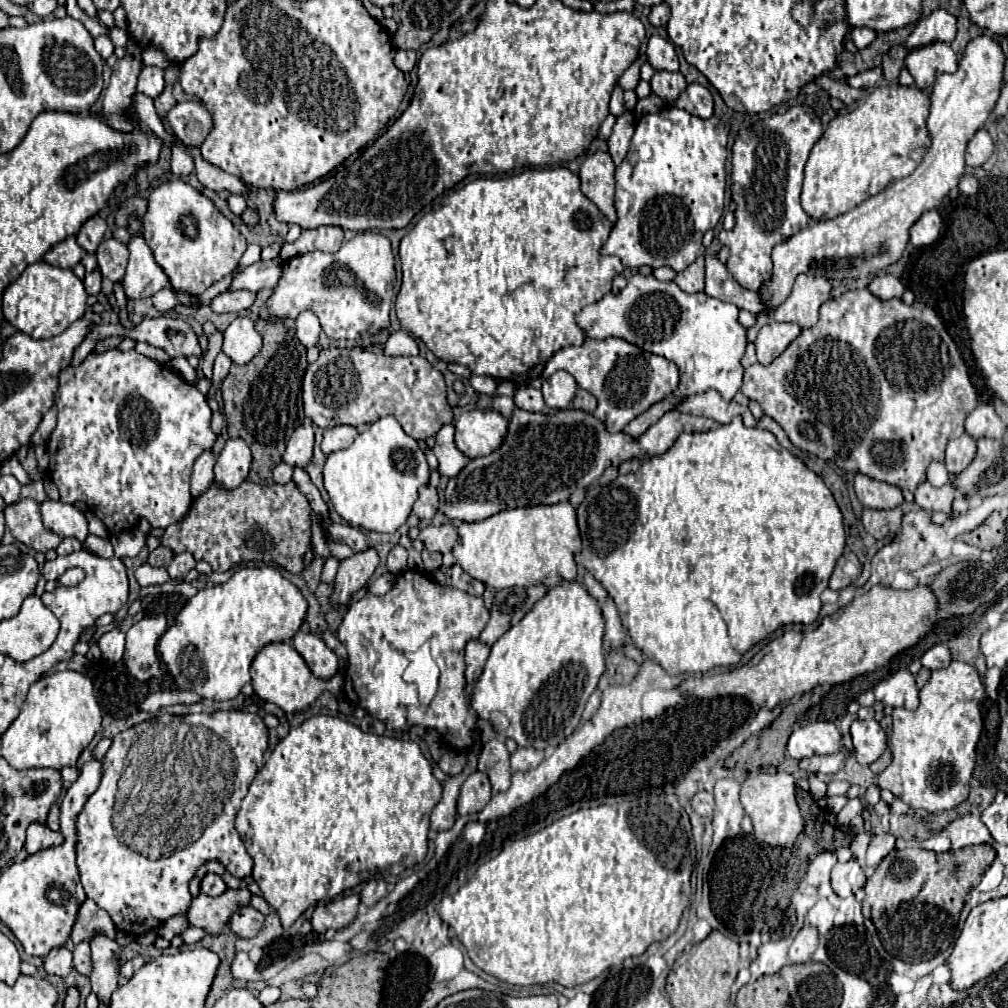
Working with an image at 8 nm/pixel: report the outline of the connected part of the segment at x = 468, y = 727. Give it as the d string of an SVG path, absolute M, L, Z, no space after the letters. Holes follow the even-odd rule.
M403 571L385 597L367 593L349 605L341 621L337 635L347 647L349 657L343 685L347 699L365 709L371 717L383 721L391 731L407 731L409 725L431 727L443 737L453 737L447 739L451 747L467 751L475 739L477 719L469 715L465 701L463 655L467 641L479 637L487 619L489 611L485 609L483 599L469 597L455 587L439 585L431 581L425 571ZM417 645L429 645L429 653L441 669L441 693L437 693L429 707L421 705L417 685L403 677L411 663L407 653L417 651Z

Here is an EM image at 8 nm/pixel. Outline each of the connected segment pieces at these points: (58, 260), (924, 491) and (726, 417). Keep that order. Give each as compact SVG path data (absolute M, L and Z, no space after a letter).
M67 237L63 241L59 241L57 245L53 245L47 253L45 253L45 261L49 265L55 267L65 267L65 269L73 269L81 257L85 255L85 249L79 247L79 243L75 241L75 237Z
M951 473L949 481L943 487L933 487L929 481L921 483L917 487L917 491L915 491L915 503L921 509L927 509L931 513L935 513L935 511L949 513L951 505L953 505L955 491L957 491L957 487L955 487L955 475Z
M703 393L703 395L681 397L681 401L677 403L675 409L679 413L703 415L703 417L715 419L719 423L729 423L735 415L741 415L743 421L745 421L745 427L755 427L757 425L749 407L743 407L735 401L725 401L719 393Z

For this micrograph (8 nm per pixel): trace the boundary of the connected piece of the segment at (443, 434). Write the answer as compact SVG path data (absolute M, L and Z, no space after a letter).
M447 423L439 429L439 433L435 435L437 443L433 447L435 457L439 459L439 473L447 475L447 477L455 477L467 463L469 457L465 457L453 443L453 425Z

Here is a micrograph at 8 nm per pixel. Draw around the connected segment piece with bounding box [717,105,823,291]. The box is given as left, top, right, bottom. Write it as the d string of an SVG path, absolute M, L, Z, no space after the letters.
M795 105L785 113L773 113L757 121L735 137L731 159L731 195L737 203L735 227L731 231L719 231L717 239L723 247L729 247L727 271L749 291L759 291L761 285L771 279L773 247L811 223L811 217L799 203L799 195L803 187L803 167L821 135L823 127L815 111L809 105Z

